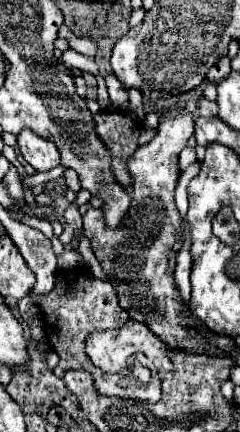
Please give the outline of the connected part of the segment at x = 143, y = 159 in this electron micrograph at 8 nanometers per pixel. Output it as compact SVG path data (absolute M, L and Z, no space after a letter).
M174 115L158 125L158 135L138 147L128 161L128 171L134 177L132 207L122 219L118 229L106 229L102 210L90 208L84 219L84 235L92 241L96 259L106 275L120 283L118 299L134 321L148 325L164 343L178 345L184 351L202 353L204 337L194 331L188 313L182 305L178 287L174 283L174 265L180 239L180 213L174 205L174 189L178 185L180 169L178 155L186 147L188 137L194 133L192 115Z

